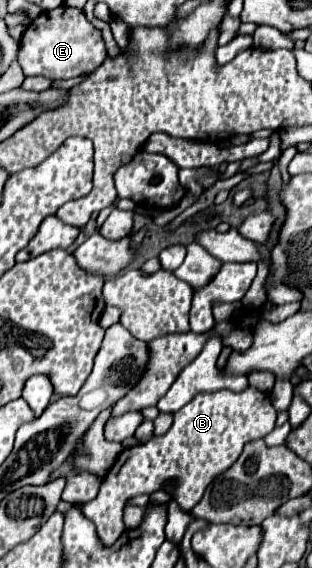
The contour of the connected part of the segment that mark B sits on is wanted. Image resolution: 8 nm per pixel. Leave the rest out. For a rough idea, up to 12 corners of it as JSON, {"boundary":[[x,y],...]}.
{"boundary":[[257,388],[197,394],[163,436],[127,448],[81,512],[103,546],[129,494],[175,480],[191,512],[275,424]]}

